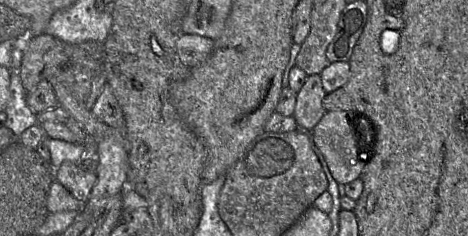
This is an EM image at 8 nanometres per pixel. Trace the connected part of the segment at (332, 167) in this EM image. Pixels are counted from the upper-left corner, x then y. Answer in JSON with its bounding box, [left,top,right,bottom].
[312,111,370,184]

